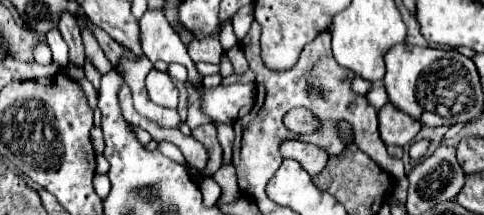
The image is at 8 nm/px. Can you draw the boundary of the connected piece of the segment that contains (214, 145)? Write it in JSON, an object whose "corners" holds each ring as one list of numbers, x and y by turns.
{"corners":[[203,124,201,128,195,128,191,134,193,134,193,138,199,140,199,142,207,148,207,152,209,152,209,162,207,162,207,166,205,166,205,174,199,174,199,178,209,178,209,176,213,176,213,174,219,170,219,166,221,166,221,146,219,146,219,142,217,142,217,130,215,130,213,124]]}

